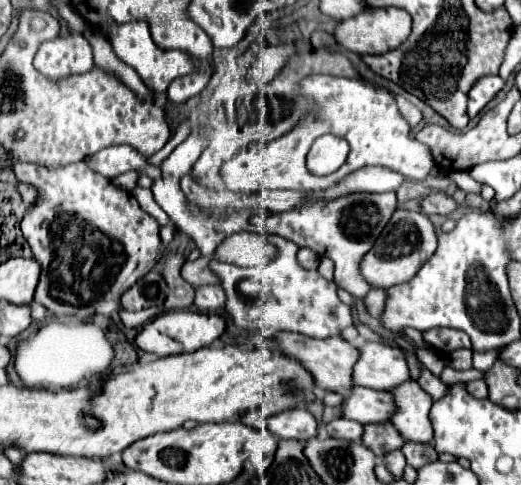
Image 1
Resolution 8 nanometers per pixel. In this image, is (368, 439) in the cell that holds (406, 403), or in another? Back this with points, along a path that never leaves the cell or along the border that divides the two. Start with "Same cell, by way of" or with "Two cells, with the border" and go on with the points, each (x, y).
Two cells, with the border (390, 421), (390, 423), (393, 423), (395, 425), (395, 428), (399, 431), (399, 434), (401, 434), (401, 436), (406, 441)

